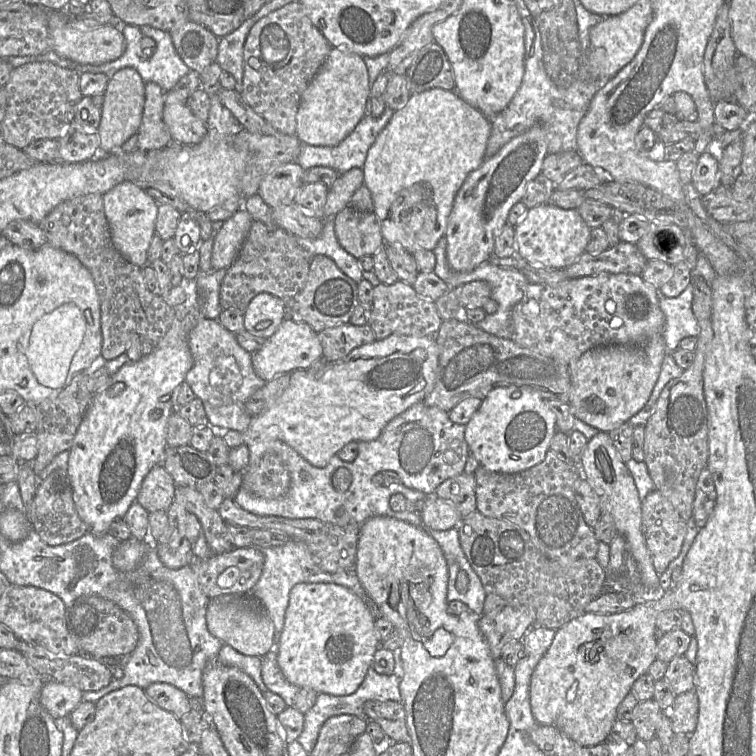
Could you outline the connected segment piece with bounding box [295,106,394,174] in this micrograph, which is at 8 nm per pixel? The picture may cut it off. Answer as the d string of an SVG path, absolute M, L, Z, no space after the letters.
M385 106L379 117L365 114L353 131L336 146L315 146L302 143L301 152L295 161L302 168L326 166L340 174L352 168L363 168L367 153L377 135L390 121L394 110Z

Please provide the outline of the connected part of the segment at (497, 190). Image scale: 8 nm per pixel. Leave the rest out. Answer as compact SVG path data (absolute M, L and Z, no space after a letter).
M534 126L512 138L467 176L454 198L444 234L446 258L454 270L472 271L493 255L496 235L507 223L510 209L520 202L527 184L541 173L547 155L546 133Z

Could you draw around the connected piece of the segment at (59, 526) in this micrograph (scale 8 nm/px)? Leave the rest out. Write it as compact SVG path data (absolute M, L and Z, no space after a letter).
M55 470L46 479L39 481L26 516L42 541L50 546L70 543L90 531L77 513L67 470Z

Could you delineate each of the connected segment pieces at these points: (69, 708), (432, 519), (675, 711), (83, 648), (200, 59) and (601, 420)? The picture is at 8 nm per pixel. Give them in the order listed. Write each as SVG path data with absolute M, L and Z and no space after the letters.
M49 679L41 689L40 703L54 718L70 715L83 701L79 688Z
M433 495L425 497L419 513L424 525L433 530L454 528L461 520L460 514L451 503Z
M695 690L677 695L672 708L665 713L668 714L675 734L691 735L696 729L699 713L699 701Z
M97 595L81 596L66 606L66 623L68 630L77 644L80 654L107 662L114 669L123 667L123 662L136 648L139 640L139 631L130 615L114 602Z
M188 21L173 27L169 34L177 54L191 71L201 74L206 67L216 62L219 38L201 25Z
M662 335L642 347L607 345L587 350L569 363L571 389L569 405L575 418L602 432L627 423L647 403L667 353Z

